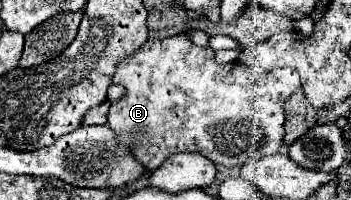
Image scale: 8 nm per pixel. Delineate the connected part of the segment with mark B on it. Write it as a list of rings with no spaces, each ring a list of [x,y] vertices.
[[[186,33],[144,43],[140,51],[116,65],[114,83],[126,87],[126,93],[110,107],[108,125],[124,145],[132,147],[136,159],[148,171],[156,171],[170,155],[184,151],[200,153],[212,163],[224,167],[236,167],[244,163],[244,159],[260,159],[280,153],[284,139],[282,105],[288,95],[300,89],[298,75],[290,67],[256,71],[256,67],[244,67],[240,61],[216,63],[214,49],[196,47]]]

